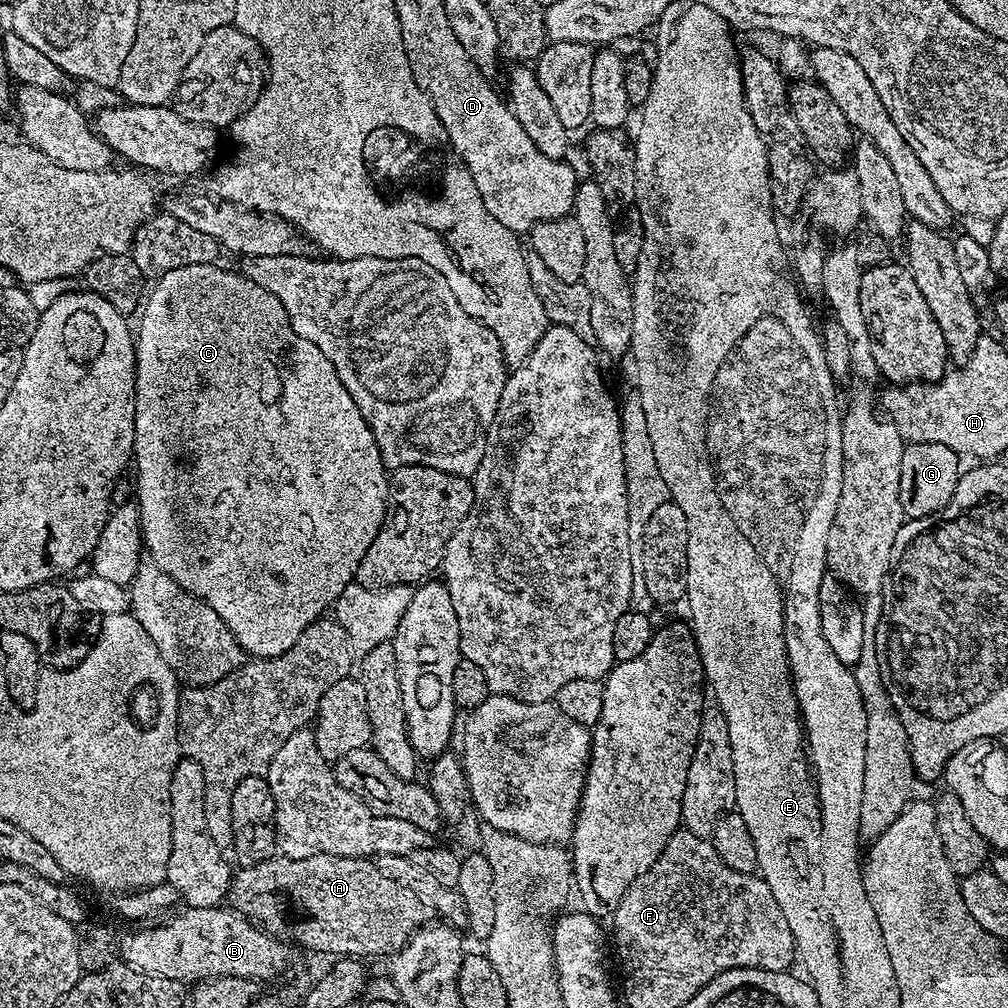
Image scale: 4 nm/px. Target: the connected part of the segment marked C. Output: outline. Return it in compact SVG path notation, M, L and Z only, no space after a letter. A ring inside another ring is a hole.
M199 264L193 268L170 270L153 283L156 284L153 288L151 285L150 291L143 301L142 311L139 313L139 316L141 315L140 332L138 328L138 335L135 337L136 409L134 410L134 446L132 447L134 468L136 464L134 500L140 509L140 532L147 555L152 556L154 562L158 562L160 569L166 574L170 574L170 578L174 578L174 582L178 582L178 586L182 586L182 590L186 590L190 595L197 596L202 602L206 602L206 606L210 606L214 610L214 614L218 614L218 618L222 618L222 622L226 622L230 634L234 634L234 638L241 644L249 657L270 660L273 656L286 654L286 650L290 650L290 646L294 646L294 642L298 642L298 638L306 630L306 626L321 619L327 613L324 611L327 608L329 611L335 605L342 590L346 590L346 586L353 583L358 566L362 562L366 550L370 550L370 542L374 542L384 521L384 512L388 509L389 477L386 475L383 462L380 461L380 451L374 442L374 434L370 430L366 418L362 418L358 406L354 406L354 398L350 398L350 390L346 390L346 386L342 386L342 378L338 378L338 370L334 370L330 358L326 358L326 354L322 354L322 350L318 350L318 346L314 346L314 342L306 342L306 338L297 334L282 302L278 302L278 298L274 298L274 294L270 294L270 290L250 282L239 271L227 272L226 269L220 267L216 264Z

